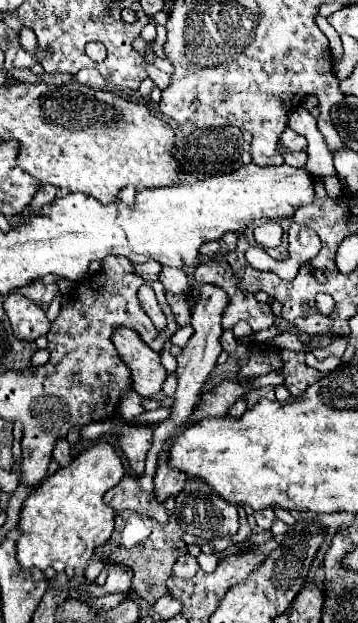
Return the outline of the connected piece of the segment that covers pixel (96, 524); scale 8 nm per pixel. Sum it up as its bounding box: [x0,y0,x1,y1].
[16,442,124,570]

